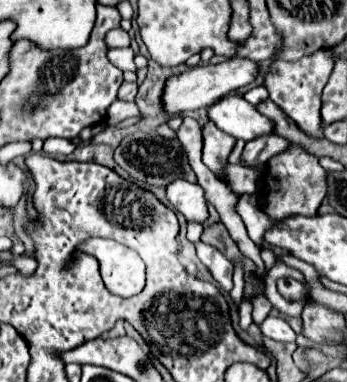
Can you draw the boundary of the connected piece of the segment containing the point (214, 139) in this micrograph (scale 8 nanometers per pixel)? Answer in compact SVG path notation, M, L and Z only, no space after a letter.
M213 122L203 126L203 164L215 174L229 164L229 154L235 148L235 138L221 132Z

